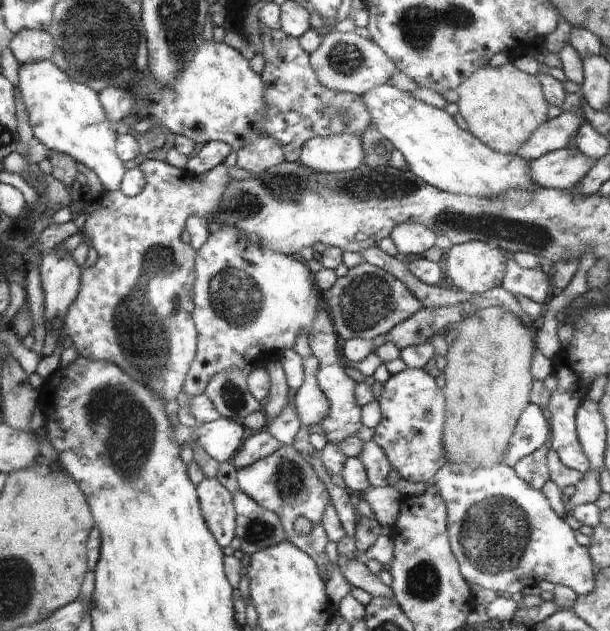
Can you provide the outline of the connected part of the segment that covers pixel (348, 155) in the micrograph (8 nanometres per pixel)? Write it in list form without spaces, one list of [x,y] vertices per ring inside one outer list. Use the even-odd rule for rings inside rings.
[[[340,133],[308,139],[301,148],[299,161],[313,172],[355,171],[363,163],[361,137]]]

